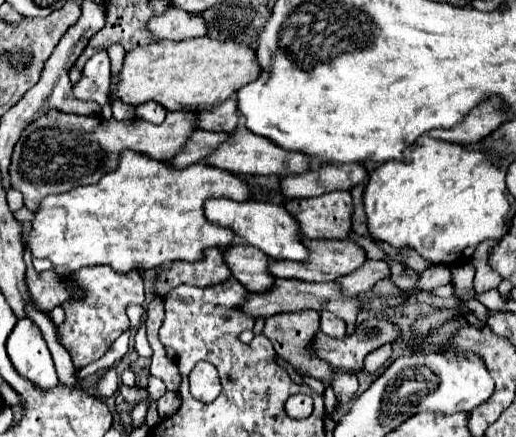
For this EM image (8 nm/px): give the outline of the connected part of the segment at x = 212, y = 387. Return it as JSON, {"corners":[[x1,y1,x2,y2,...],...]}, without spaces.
{"corners":[[198,363,194,367,194,371,190,373,190,393,194,395,198,401,210,403,220,395,220,381,218,381,218,373,216,367,210,363]]}

